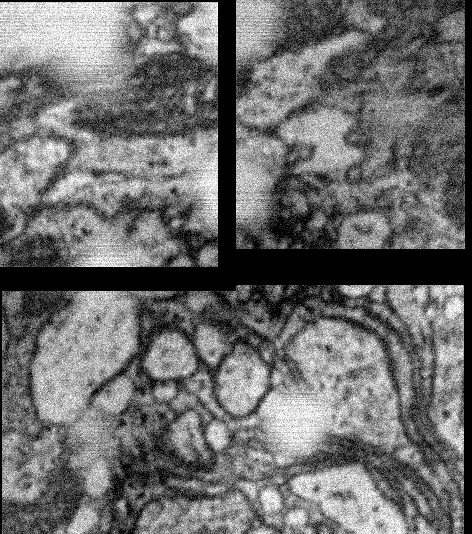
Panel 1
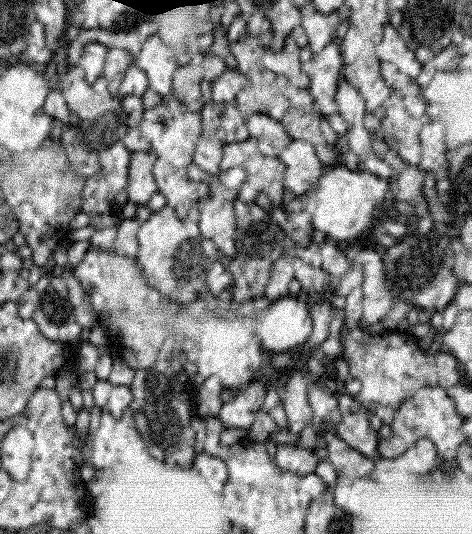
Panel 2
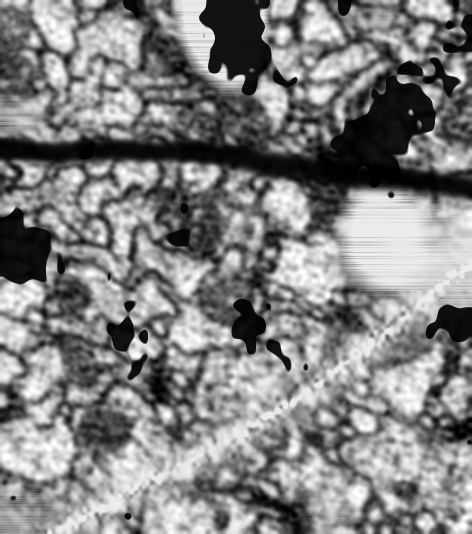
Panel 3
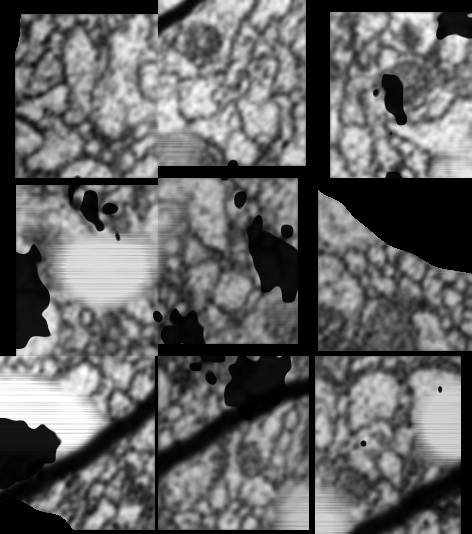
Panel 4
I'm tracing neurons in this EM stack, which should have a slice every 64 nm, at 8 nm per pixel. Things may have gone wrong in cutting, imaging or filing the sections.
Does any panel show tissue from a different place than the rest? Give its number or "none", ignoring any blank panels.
1

